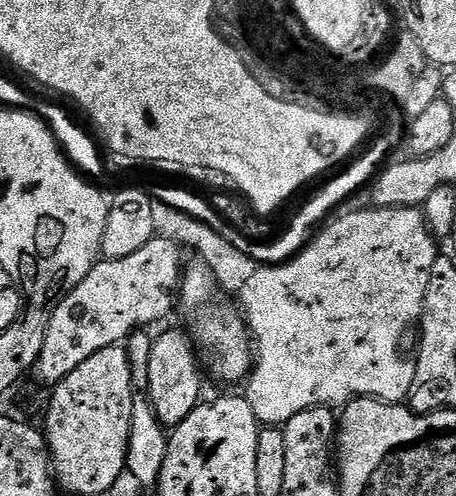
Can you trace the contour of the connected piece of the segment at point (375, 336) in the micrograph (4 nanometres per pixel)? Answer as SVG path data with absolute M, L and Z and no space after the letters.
M368 208L361 209L358 213L349 213L346 217L339 218L338 221L330 220L320 230L322 233L318 232L296 257L284 263L269 263L264 267L258 267L251 279L248 280L247 285L239 293L239 299L245 304L243 316L248 324L250 334L255 338L255 360L247 378L249 386L243 389L243 395L251 403L251 411L255 411L257 420L262 426L284 427L288 421L295 419L295 415L299 415L299 411L307 411L320 405L344 407L359 397L371 397L390 403L401 403L408 398L411 387L415 383L417 367L410 358L408 361L401 354L401 340L404 339L405 332L412 325L414 328L421 320L421 307L425 304L427 283L431 283L431 267L435 267L439 256L438 242L429 232L424 212L420 208Z

